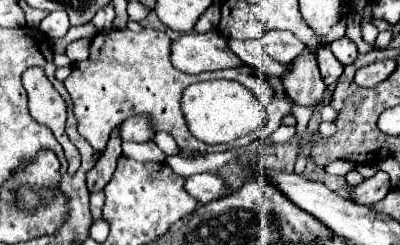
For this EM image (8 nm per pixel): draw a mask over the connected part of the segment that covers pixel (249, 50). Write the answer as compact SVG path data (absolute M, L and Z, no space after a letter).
M229 39L229 47L231 51L249 67L255 67L257 71L263 71L267 75L283 75L283 71L287 73L291 65L283 65L271 57L267 57L267 53L263 51L263 47L259 45L259 41L235 41Z

